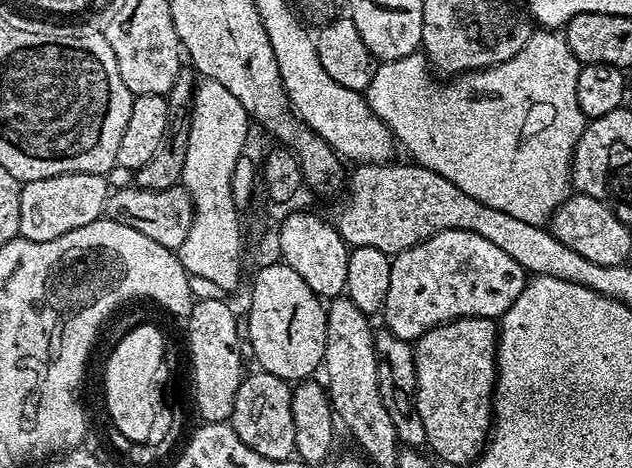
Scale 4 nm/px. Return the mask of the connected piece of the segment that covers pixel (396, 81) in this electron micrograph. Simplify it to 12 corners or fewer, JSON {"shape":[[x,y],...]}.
{"shape":[[557,29],[364,97],[417,165],[533,226],[572,190],[583,63]]}

